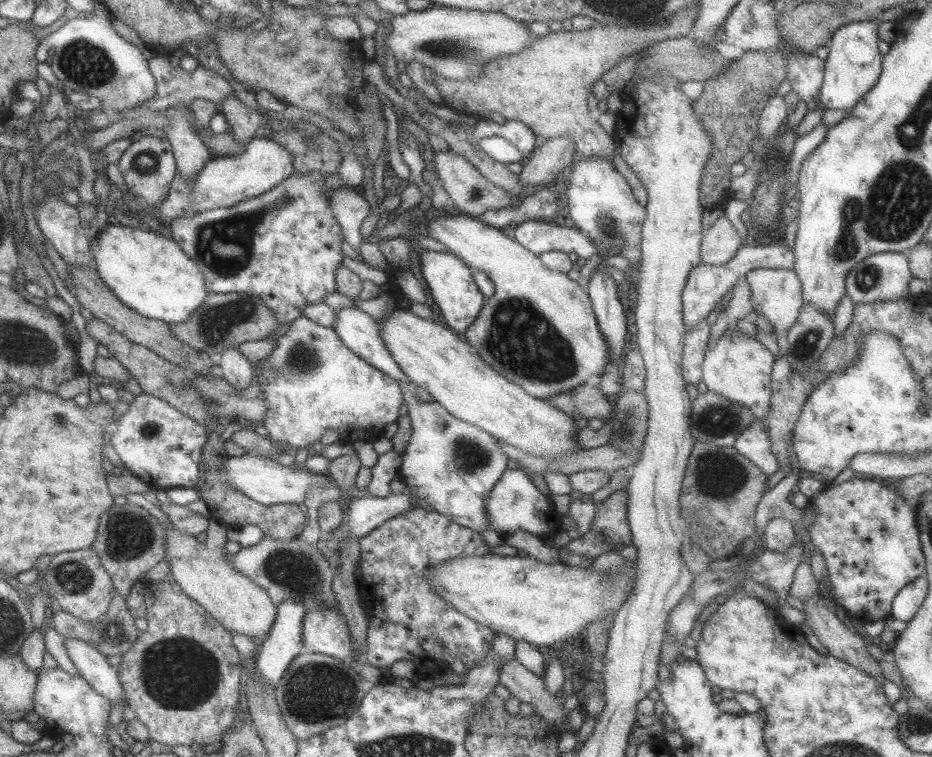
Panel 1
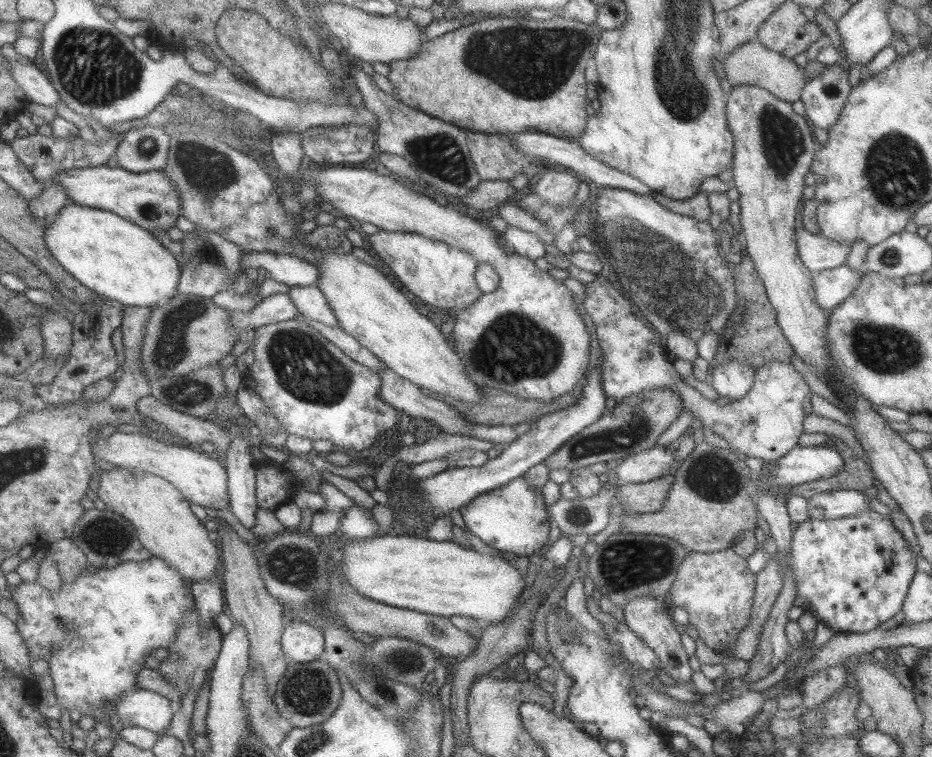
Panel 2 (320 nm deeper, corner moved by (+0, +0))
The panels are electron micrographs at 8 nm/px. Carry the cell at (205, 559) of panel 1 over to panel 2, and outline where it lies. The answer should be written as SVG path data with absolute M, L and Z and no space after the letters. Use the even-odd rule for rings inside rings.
M114 467L98 475L95 494L115 514L131 523L137 540L151 555L164 560L182 576L195 582L213 577L220 551L207 537L208 530L191 512L190 503L160 476L134 468Z

